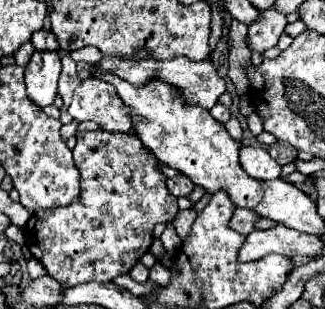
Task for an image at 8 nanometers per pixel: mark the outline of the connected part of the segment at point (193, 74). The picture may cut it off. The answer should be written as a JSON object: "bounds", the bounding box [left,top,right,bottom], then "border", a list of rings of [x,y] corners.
{"bounds":[92,57,226,109],"border":[[[108,57],[108,59],[102,59],[100,65],[92,71],[100,71],[100,73],[112,73],[132,85],[146,85],[150,81],[162,81],[162,83],[168,83],[172,87],[176,87],[180,91],[180,95],[184,97],[184,101],[190,105],[200,105],[204,109],[212,109],[218,101],[218,97],[226,91],[226,85],[224,85],[224,79],[218,75],[218,69],[214,67],[214,63],[210,61],[198,61],[198,63],[192,63],[192,61],[186,61],[186,57],[178,57],[178,59],[170,59],[170,61],[154,61],[154,59],[146,59],[146,61],[120,61],[116,57]]]}

